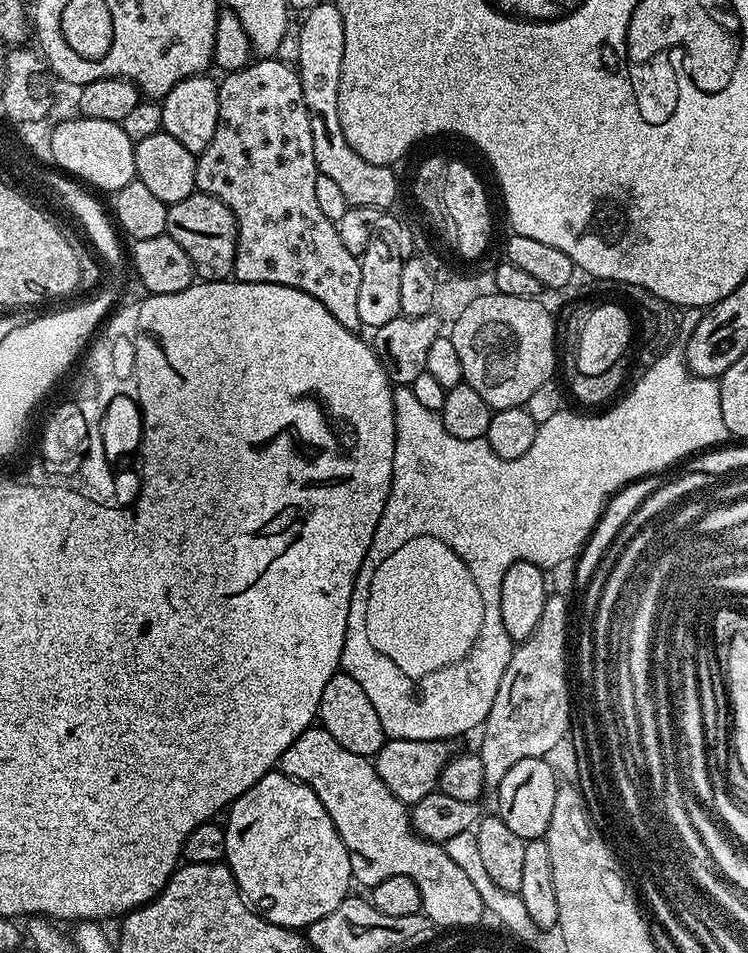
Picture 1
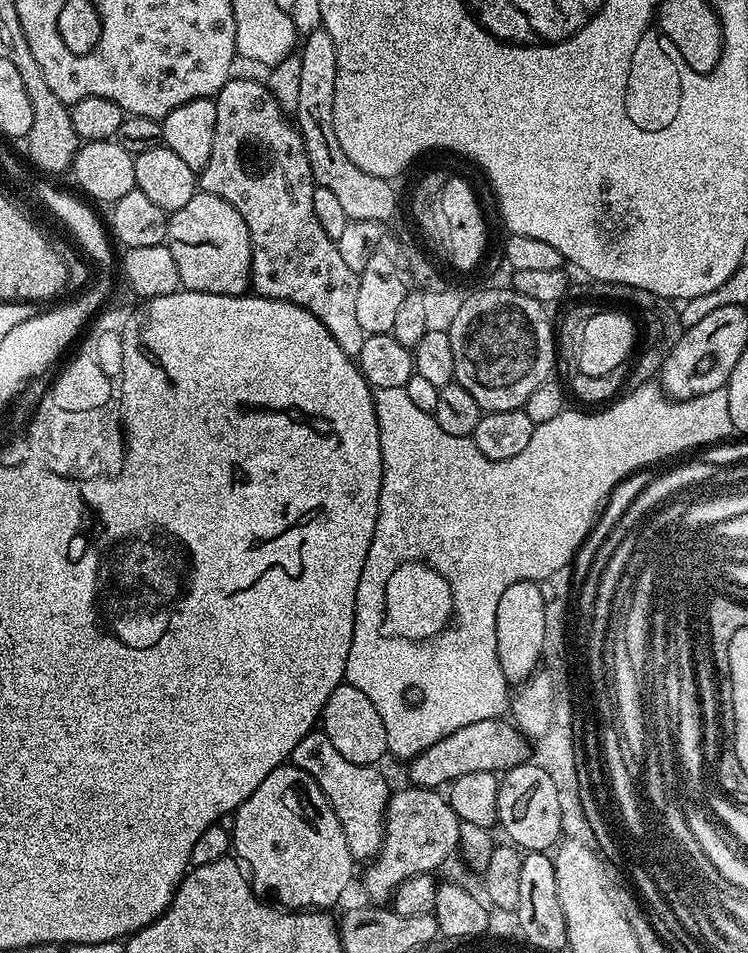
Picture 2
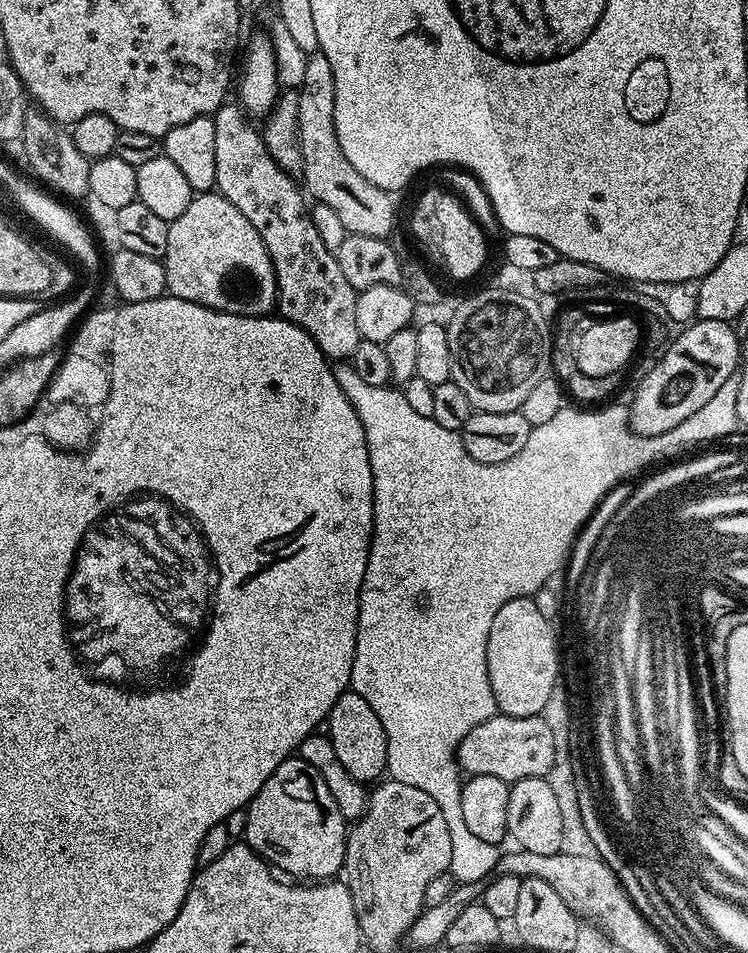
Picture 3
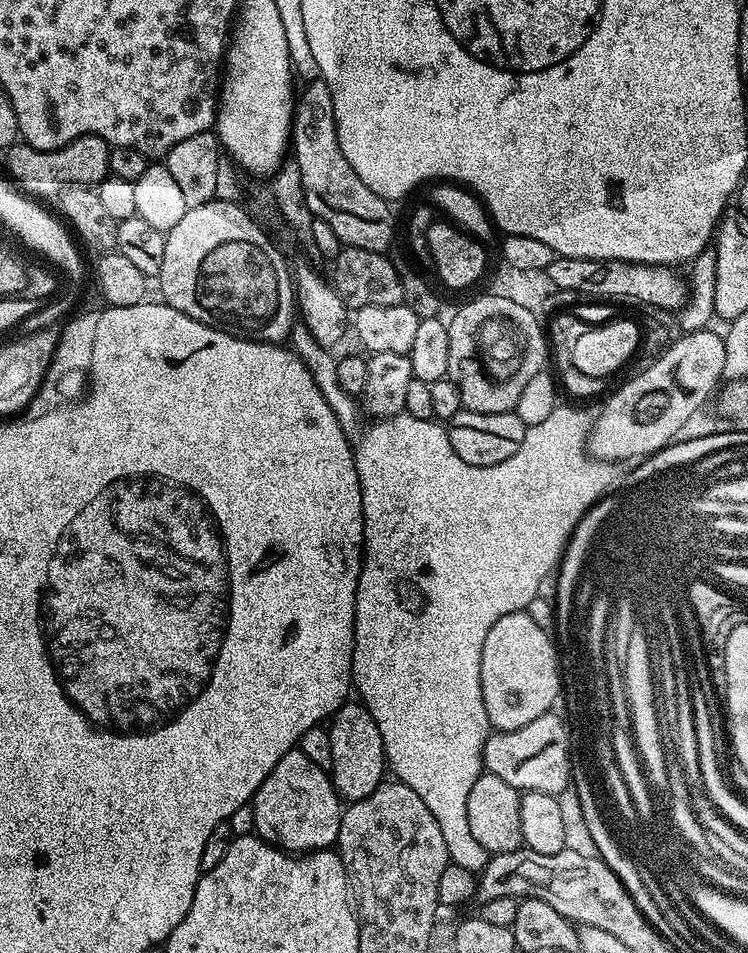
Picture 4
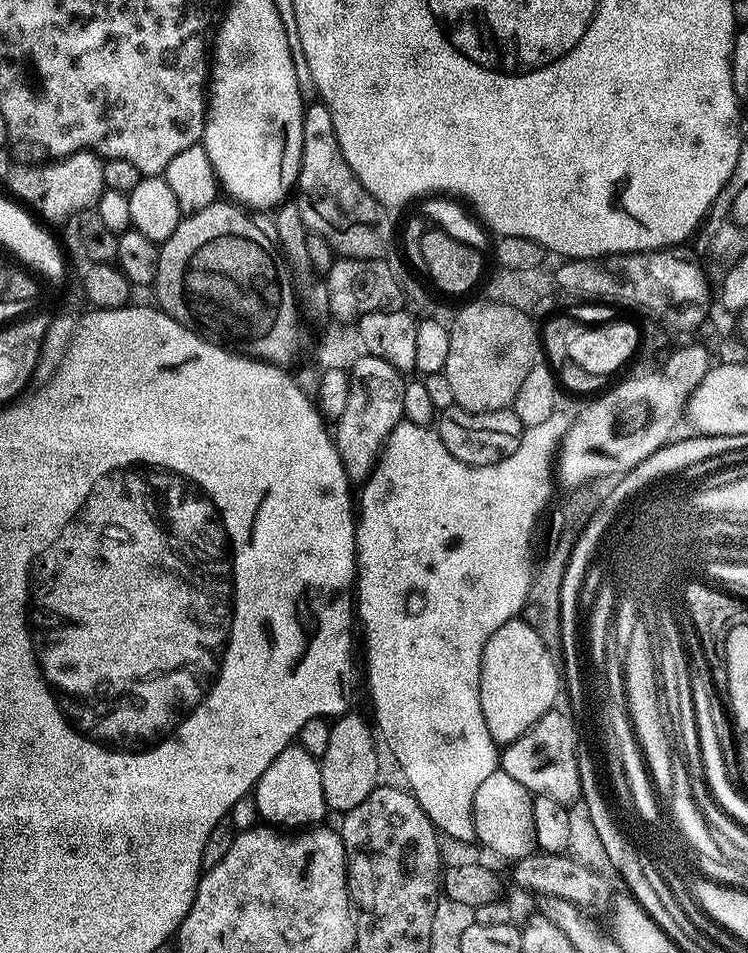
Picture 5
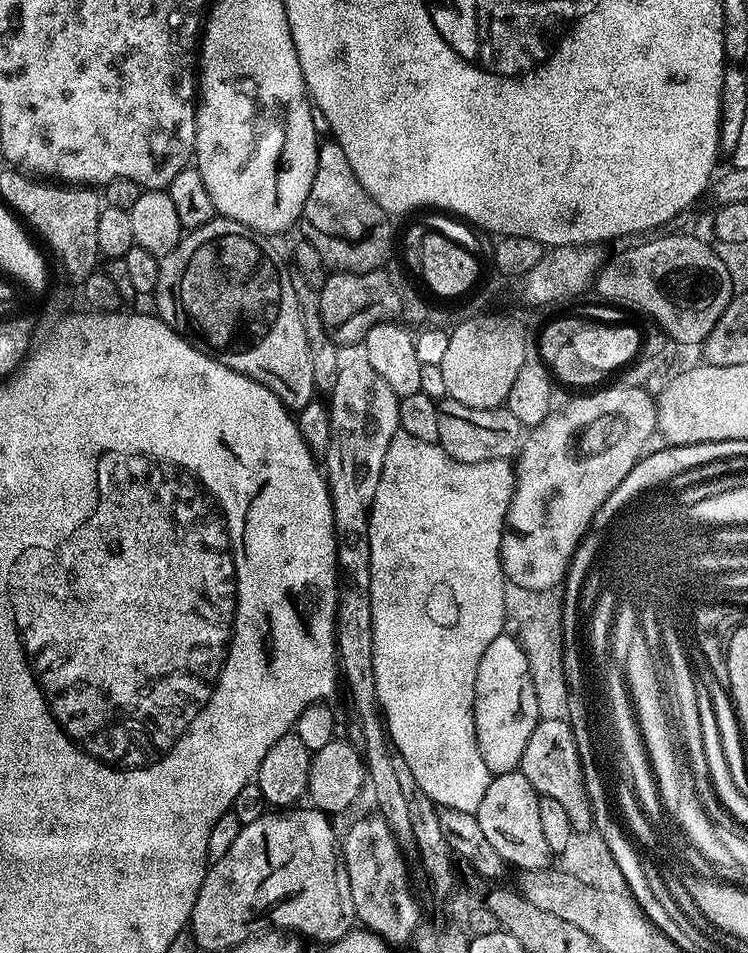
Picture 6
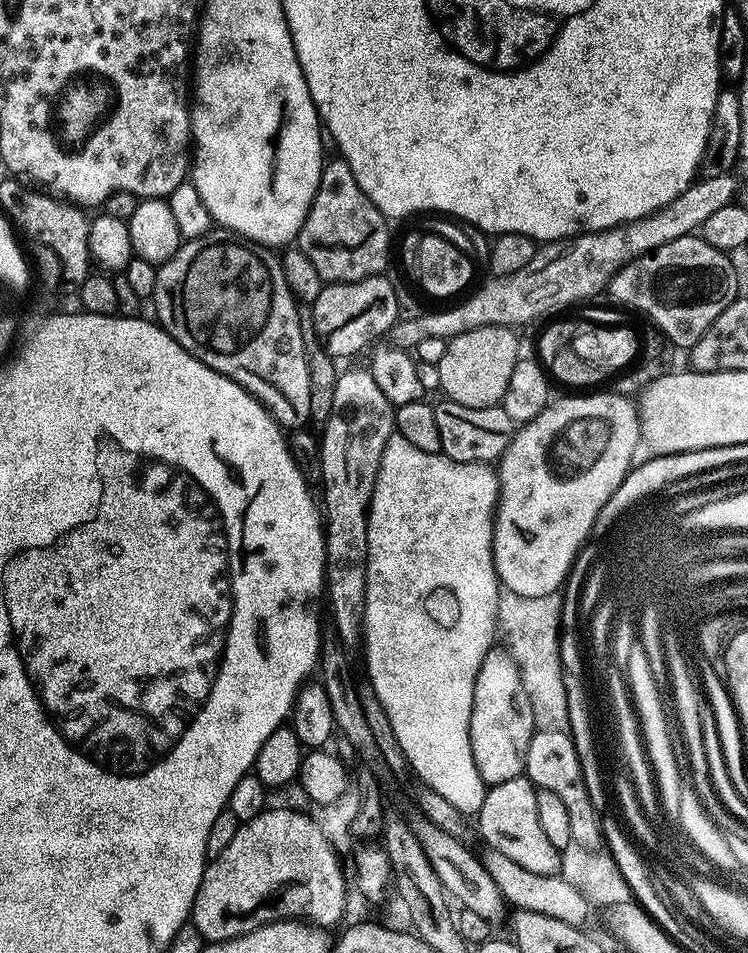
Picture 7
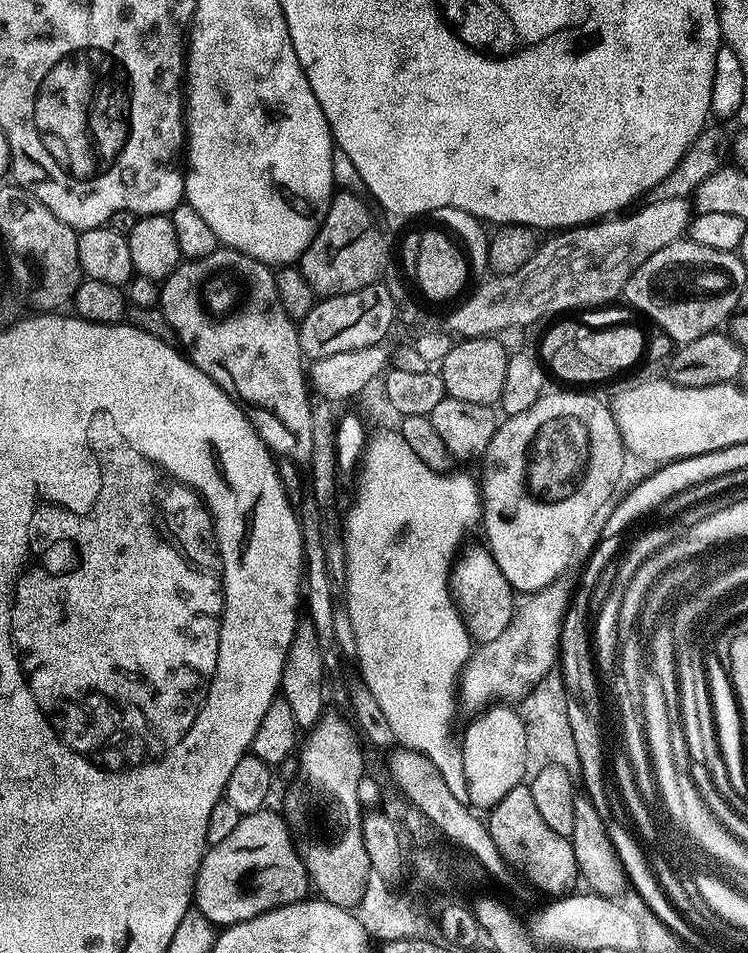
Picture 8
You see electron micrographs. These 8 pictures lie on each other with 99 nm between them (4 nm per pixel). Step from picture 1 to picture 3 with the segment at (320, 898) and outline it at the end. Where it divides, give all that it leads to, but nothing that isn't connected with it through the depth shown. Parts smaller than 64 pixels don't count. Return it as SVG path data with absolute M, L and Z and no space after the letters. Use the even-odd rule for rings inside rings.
M293 754L283 760L262 782L262 790L254 794L246 809L246 830L243 839L263 858L273 869L281 873L289 872L300 882L323 882L341 875L346 854L349 825L338 810L338 802L334 802L334 794L330 794L330 786L322 782L322 774L310 766L310 762L301 760Z

